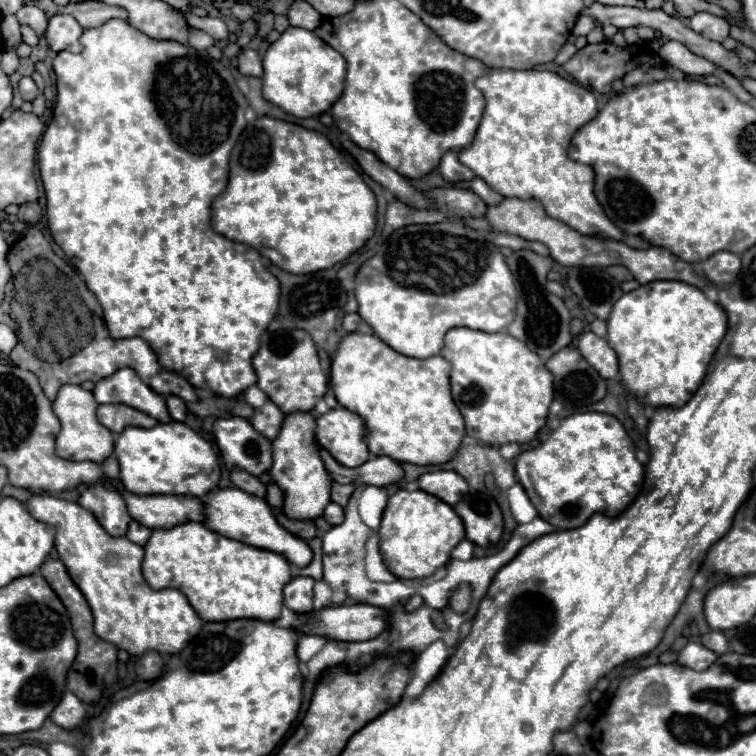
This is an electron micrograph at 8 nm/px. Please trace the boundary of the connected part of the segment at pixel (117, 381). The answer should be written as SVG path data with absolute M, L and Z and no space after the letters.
M120 368L112 376L100 380L92 390L98 404L126 404L148 416L156 418L158 422L170 422L170 414L166 408L164 396L152 392L132 368Z

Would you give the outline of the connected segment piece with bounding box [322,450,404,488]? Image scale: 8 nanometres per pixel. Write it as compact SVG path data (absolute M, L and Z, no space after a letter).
M324 450L322 460L326 464L328 474L332 476L334 482L348 484L348 482L358 482L358 484L368 484L368 486L388 486L388 484L398 484L404 478L402 466L388 458L388 456L378 456L368 462L364 462L360 468L344 468L342 464L336 464L332 456Z

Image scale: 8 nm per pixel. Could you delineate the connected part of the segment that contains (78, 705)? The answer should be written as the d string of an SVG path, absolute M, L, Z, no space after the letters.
M70 692L64 694L64 700L60 700L60 704L54 708L52 716L54 724L58 724L60 728L64 730L74 730L78 728L84 718L86 718L86 710L84 710L84 704Z

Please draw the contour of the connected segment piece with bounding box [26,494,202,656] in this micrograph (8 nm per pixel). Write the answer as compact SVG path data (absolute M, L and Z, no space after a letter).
M36 494L26 502L26 506L36 520L56 528L56 550L60 560L68 568L74 584L86 596L94 614L94 632L102 640L132 656L142 656L148 650L178 654L198 636L202 620L196 616L186 596L180 590L152 590L146 584L140 572L144 558L142 546L130 542L126 536L110 536L100 528L98 520L76 502Z

